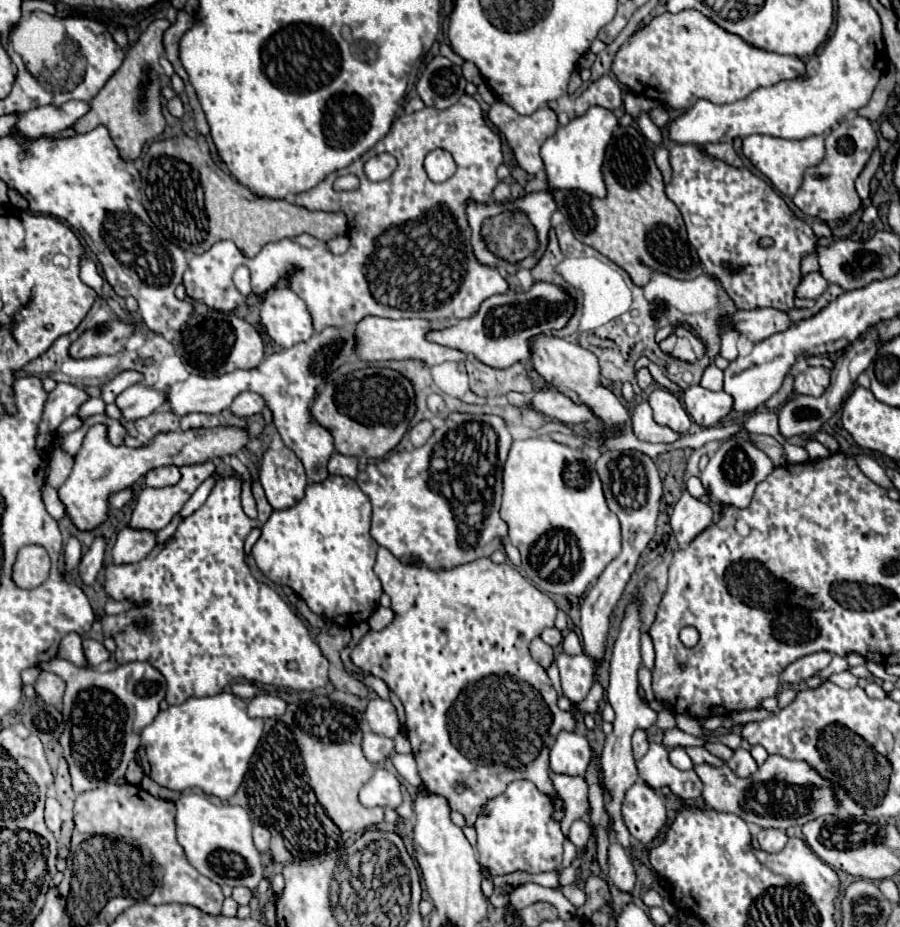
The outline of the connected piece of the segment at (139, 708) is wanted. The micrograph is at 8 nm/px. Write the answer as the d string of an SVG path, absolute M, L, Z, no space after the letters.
M50 659L48 663L38 665L44 671L52 671L60 675L66 681L66 693L64 693L64 733L60 737L64 757L70 765L70 775L72 775L72 787L76 793L84 793L88 789L96 789L98 785L104 783L116 783L126 777L126 767L128 763L136 757L138 743L140 743L140 731L154 721L158 713L158 705L166 695L166 681L164 675L154 669L150 663L126 663L120 665L114 671L100 673L90 667L76 667L70 661L64 659Z

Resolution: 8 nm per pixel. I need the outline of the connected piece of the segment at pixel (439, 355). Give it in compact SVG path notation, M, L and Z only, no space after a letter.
M364 317L362 321L356 321L355 337L356 351L364 361L422 361L428 367L444 363L444 361L464 361L468 355L458 349L448 349L444 345L436 345L426 339L426 335L432 329L448 329L452 325L450 321L424 321L424 319L382 319L382 317Z

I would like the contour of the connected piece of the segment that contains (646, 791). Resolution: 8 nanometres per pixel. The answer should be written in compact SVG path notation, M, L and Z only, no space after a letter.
M636 781L624 799L622 817L634 839L650 843L666 823L664 799L644 781Z

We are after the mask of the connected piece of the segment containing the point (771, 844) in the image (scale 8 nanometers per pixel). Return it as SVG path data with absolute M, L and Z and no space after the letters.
M760 829L760 833L758 833L758 843L760 843L762 851L766 851L766 853L782 851L786 841L788 841L788 835L780 829Z

